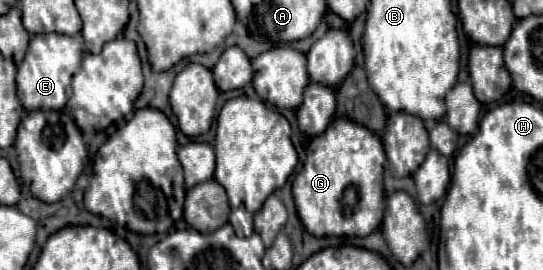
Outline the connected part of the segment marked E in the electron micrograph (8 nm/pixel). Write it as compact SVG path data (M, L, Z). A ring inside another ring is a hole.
M60 33L32 35L32 43L28 45L24 61L18 65L16 75L18 97L24 109L28 111L62 109L68 101L68 87L72 83L72 75L80 69L80 61L82 61L82 41L78 37Z

